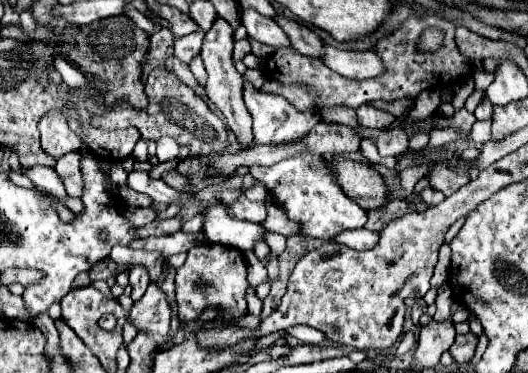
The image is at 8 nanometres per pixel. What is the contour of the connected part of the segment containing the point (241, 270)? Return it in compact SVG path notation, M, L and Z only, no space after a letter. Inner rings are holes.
M215 243L191 248L187 252L185 264L181 268L177 268L175 286L177 286L177 306L179 306L181 324L197 320L197 316L207 306L221 306L223 318L219 318L219 320L231 320L231 318L247 314L247 302L245 302L245 292L249 288L247 262L245 262L243 252L237 250L237 248ZM197 278L209 282L209 286L203 288L203 290L193 288L193 282Z

